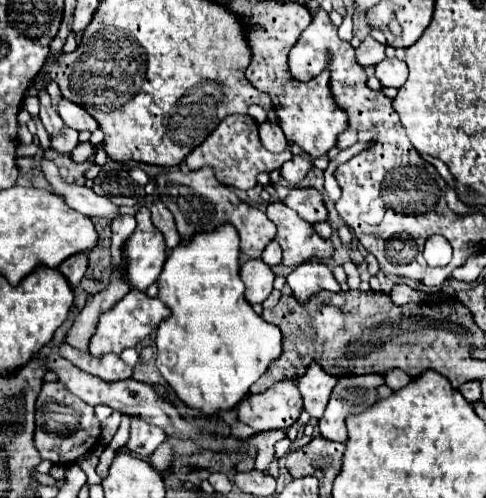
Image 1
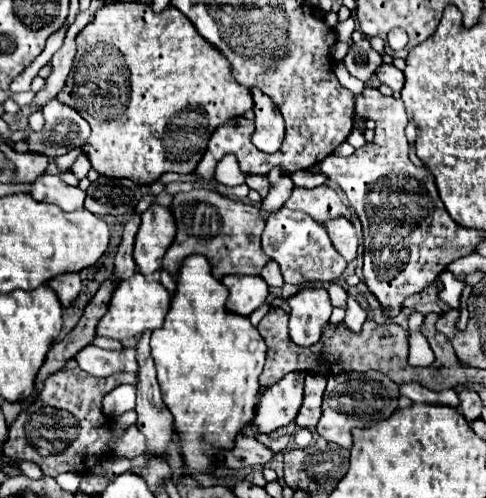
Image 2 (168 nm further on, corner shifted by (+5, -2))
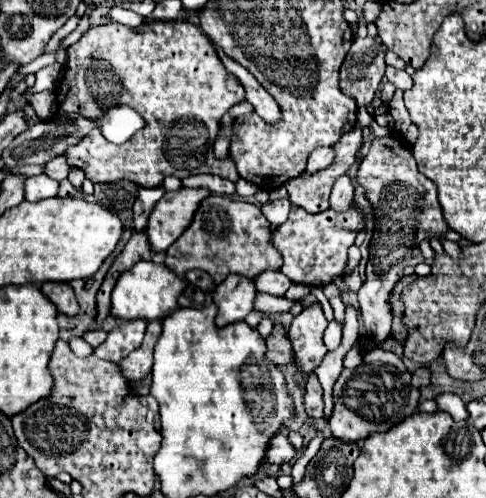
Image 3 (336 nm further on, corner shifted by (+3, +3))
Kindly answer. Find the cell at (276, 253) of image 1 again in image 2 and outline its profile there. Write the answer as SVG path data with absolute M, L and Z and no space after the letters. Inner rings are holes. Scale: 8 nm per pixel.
M269 261L269 263L265 265L265 271L261 273L261 277L265 279L265 283L267 283L269 287L283 287L281 271L279 271L279 267L277 267L275 261Z

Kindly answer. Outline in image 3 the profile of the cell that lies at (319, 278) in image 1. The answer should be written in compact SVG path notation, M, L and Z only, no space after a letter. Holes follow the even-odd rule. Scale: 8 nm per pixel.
M319 302L305 306L291 322L289 338L295 350L295 364L305 374L311 374L327 354L327 348L323 344L325 328L327 318Z

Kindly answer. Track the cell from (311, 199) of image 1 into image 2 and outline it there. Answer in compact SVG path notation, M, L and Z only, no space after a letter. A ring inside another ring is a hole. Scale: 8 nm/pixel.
M321 185L315 189L293 187L293 195L285 203L285 207L305 211L319 223L325 223L337 216L343 216L349 220L352 215L349 207L339 199L339 195L327 185Z

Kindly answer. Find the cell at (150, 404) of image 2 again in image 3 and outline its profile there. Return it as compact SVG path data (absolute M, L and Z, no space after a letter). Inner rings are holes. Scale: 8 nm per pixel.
M149 322L143 344L133 350L125 360L121 360L119 368L129 382L141 382L151 374L153 368L153 346L161 334L161 322Z

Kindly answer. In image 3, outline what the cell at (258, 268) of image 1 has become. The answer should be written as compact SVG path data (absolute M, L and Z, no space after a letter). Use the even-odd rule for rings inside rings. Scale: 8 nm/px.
M229 274L213 294L213 300L219 306L217 324L225 326L243 320L249 312L253 312L255 298L257 290L251 278L243 278L241 274Z

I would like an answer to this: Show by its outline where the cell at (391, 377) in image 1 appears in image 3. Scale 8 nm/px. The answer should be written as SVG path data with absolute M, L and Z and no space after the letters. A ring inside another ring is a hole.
M443 392L443 394L439 394L439 396L435 398L435 402L437 402L437 408L439 408L439 410L449 412L457 422L459 422L459 420L467 420L467 418L469 418L469 414L467 414L467 410L465 410L465 404L463 404L463 400L461 400L457 394Z

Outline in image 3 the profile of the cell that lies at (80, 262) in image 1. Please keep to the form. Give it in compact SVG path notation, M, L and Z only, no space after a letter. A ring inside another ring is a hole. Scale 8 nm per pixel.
M45 282L41 286L41 292L47 294L47 298L57 306L59 312L63 312L67 316L75 316L79 312L75 292L67 282Z

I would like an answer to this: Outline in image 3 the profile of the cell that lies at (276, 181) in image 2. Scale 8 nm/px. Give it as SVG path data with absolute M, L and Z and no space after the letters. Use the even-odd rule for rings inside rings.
M279 198L279 200L273 200L273 202L267 202L261 206L265 218L271 222L273 228L277 228L279 224L283 224L289 216L289 210L291 210L291 202L289 198Z

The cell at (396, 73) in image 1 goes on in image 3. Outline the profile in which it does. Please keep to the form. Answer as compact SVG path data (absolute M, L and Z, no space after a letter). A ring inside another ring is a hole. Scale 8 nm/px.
M387 66L385 76L387 76L387 80L389 80L395 88L409 90L409 88L413 86L413 80L411 80L411 76L409 76L405 70L395 70L393 66Z

